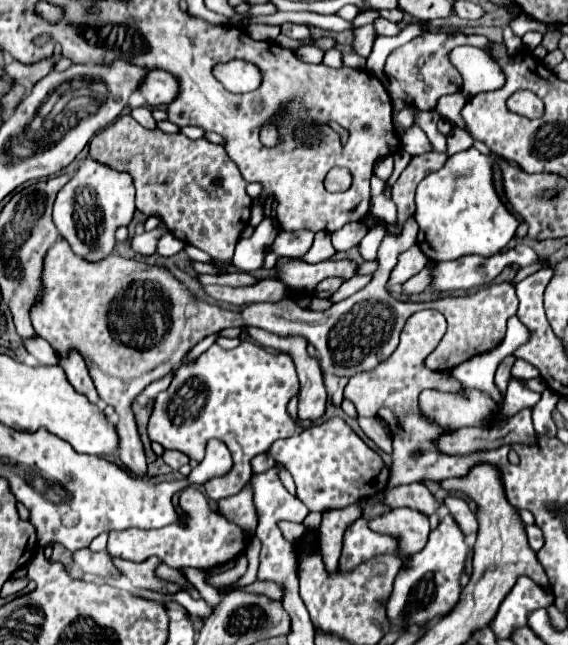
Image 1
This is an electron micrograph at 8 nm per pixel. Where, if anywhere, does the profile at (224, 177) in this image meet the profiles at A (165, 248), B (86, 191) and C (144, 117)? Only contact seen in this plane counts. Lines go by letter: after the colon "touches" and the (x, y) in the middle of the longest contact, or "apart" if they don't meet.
A: touches (177, 237)
B: touches (121, 172)
C: touches (140, 123)

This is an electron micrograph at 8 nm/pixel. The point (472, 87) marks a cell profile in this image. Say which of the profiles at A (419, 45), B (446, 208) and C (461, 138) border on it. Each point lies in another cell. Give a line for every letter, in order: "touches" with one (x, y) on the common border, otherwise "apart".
A: touches (457, 67)
B: apart
C: apart

